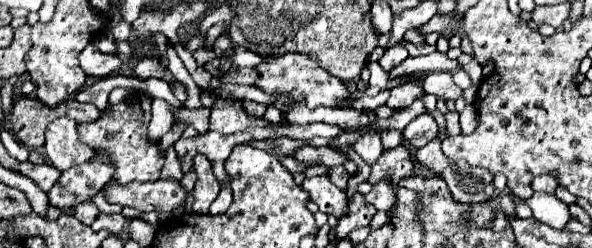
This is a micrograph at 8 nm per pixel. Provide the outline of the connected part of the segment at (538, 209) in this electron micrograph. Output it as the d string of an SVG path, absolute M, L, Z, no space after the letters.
M533 193L533 197L527 199L525 203L531 208L535 219L553 229L563 229L571 219L569 207L563 201L559 201L555 195Z

